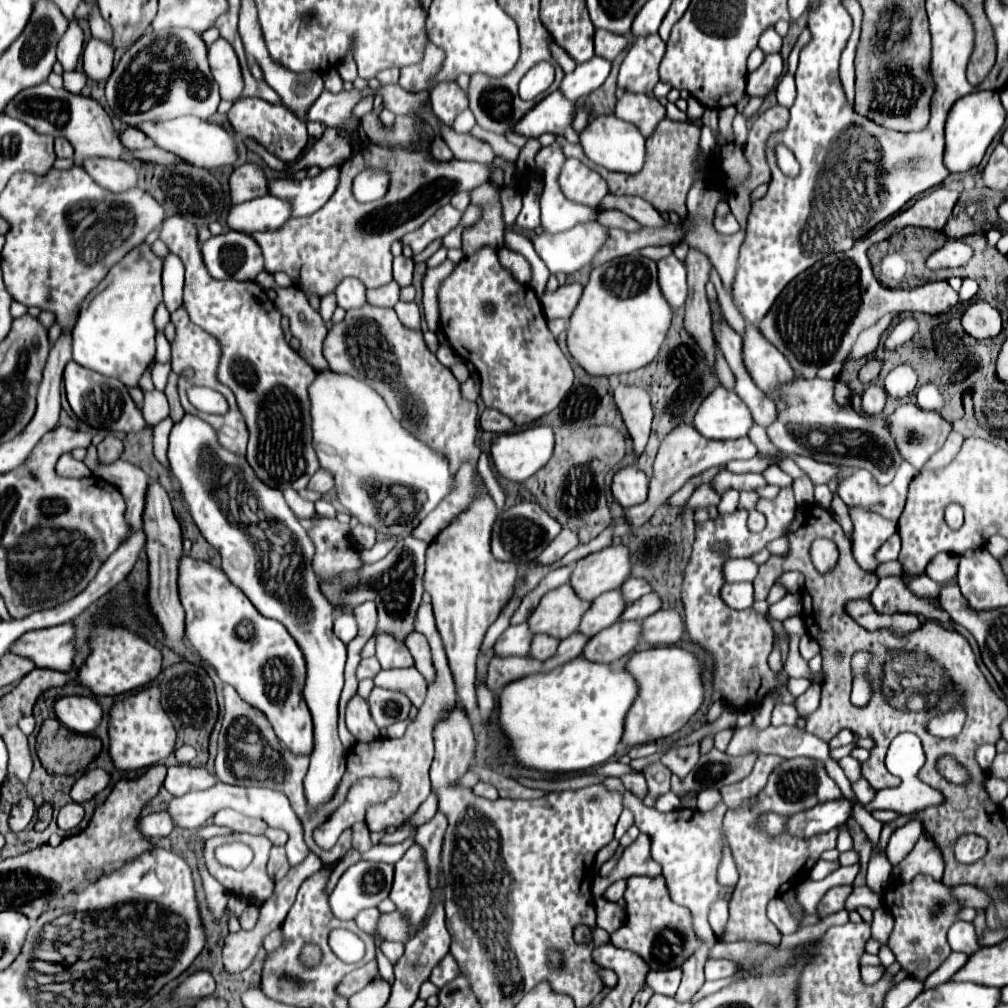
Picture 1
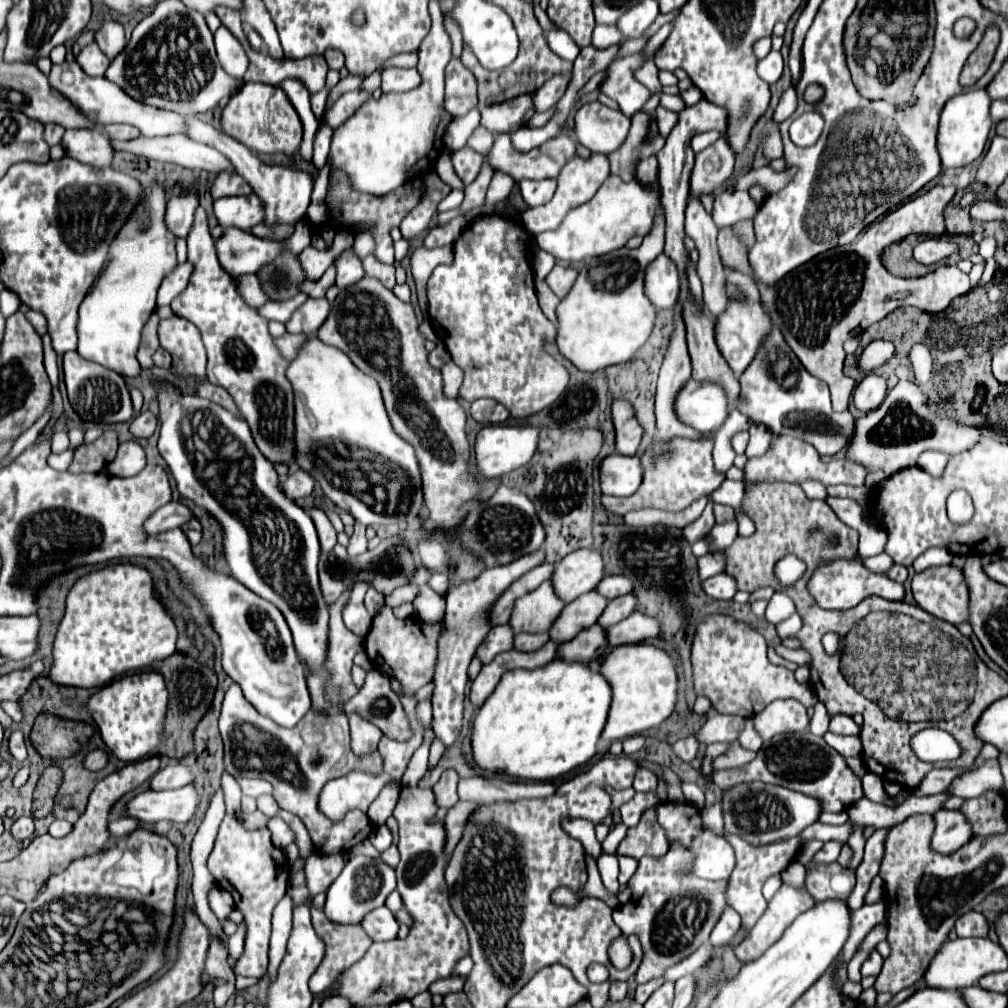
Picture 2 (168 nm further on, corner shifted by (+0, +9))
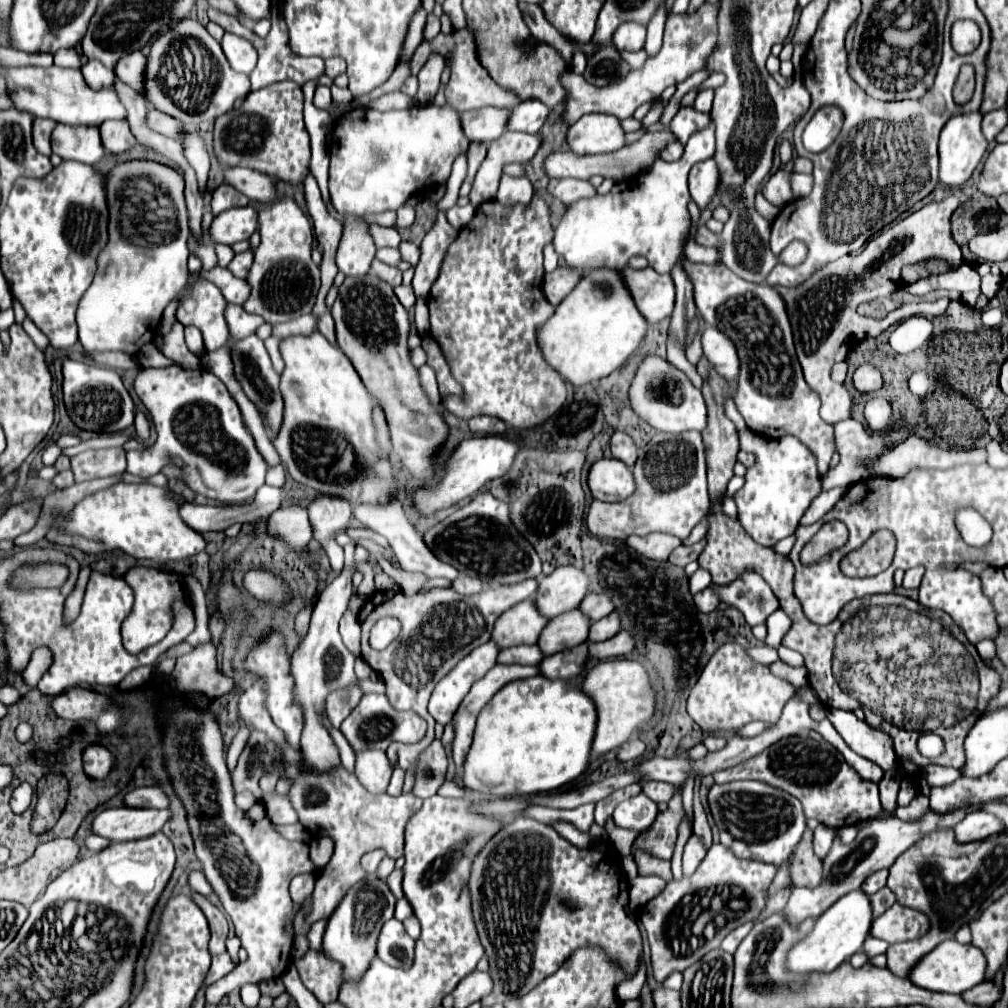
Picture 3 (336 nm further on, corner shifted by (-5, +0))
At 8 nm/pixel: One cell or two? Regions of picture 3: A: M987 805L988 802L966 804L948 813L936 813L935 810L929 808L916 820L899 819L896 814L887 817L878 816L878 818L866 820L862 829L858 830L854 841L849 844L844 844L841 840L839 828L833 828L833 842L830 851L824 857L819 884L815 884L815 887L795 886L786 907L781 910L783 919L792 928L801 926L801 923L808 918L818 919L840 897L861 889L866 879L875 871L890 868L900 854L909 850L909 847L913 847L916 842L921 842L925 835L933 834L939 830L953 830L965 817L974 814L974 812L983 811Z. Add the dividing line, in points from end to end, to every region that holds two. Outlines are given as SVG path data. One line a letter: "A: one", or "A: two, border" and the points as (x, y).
A: one

